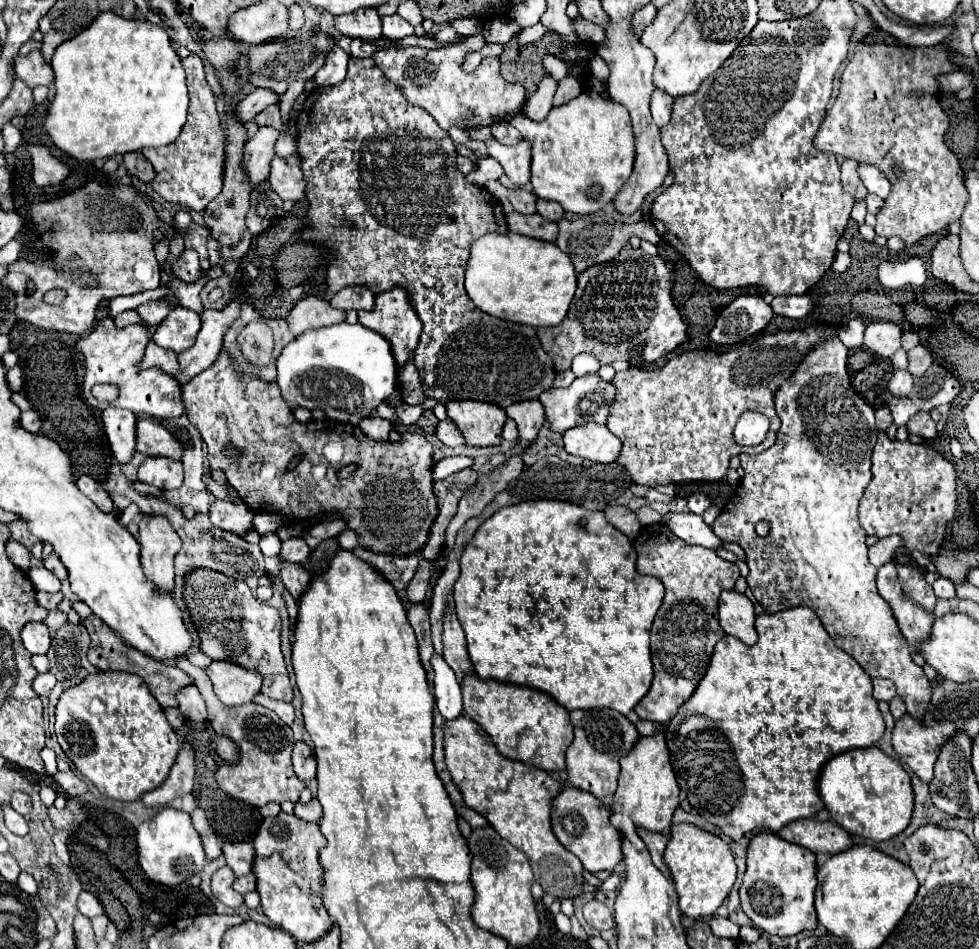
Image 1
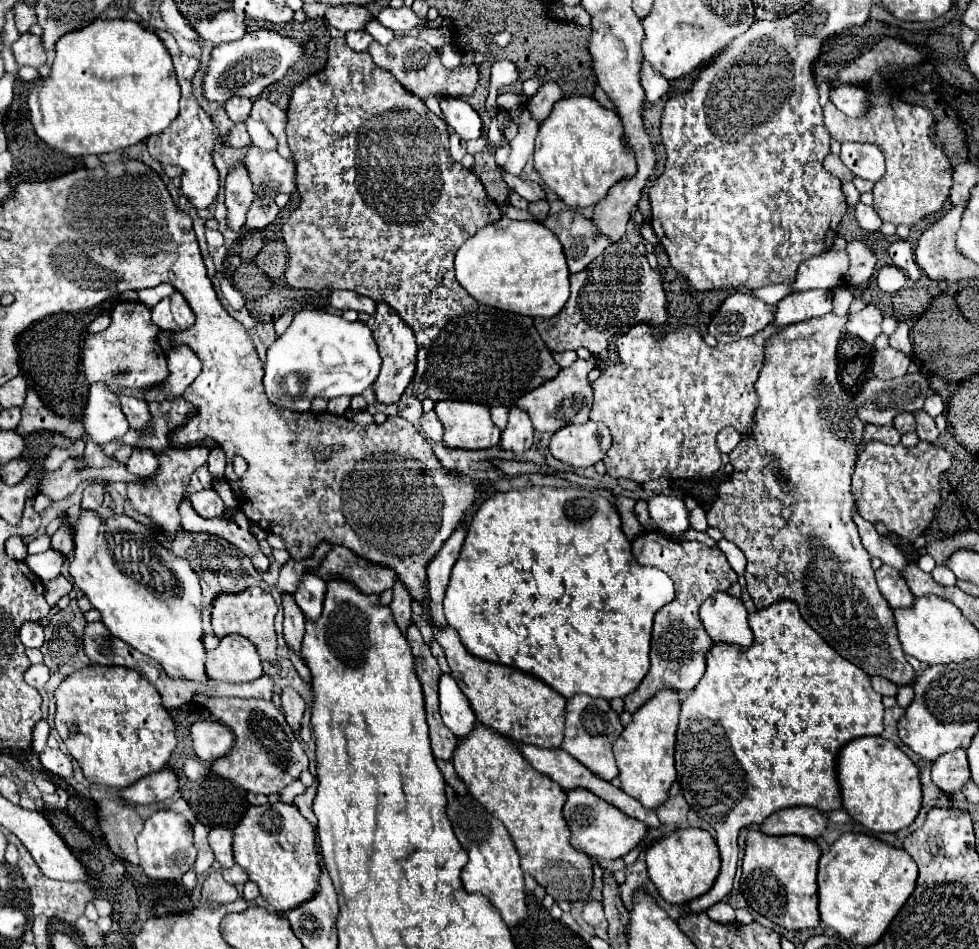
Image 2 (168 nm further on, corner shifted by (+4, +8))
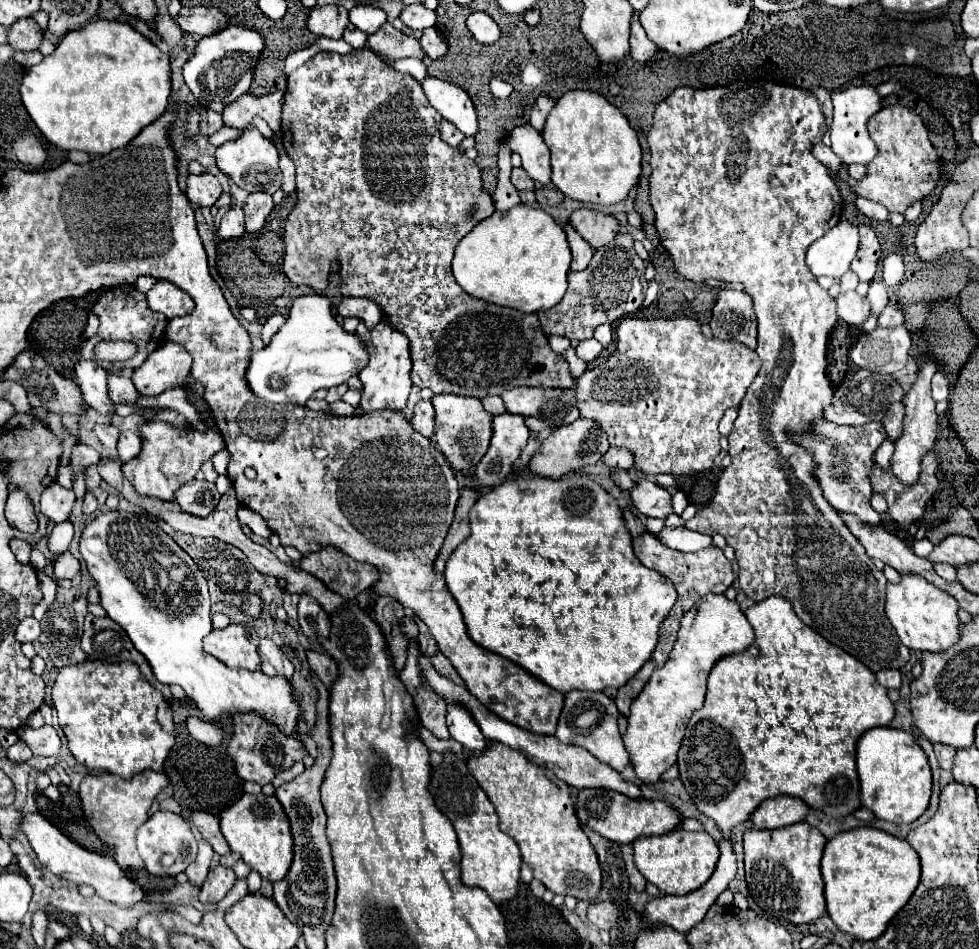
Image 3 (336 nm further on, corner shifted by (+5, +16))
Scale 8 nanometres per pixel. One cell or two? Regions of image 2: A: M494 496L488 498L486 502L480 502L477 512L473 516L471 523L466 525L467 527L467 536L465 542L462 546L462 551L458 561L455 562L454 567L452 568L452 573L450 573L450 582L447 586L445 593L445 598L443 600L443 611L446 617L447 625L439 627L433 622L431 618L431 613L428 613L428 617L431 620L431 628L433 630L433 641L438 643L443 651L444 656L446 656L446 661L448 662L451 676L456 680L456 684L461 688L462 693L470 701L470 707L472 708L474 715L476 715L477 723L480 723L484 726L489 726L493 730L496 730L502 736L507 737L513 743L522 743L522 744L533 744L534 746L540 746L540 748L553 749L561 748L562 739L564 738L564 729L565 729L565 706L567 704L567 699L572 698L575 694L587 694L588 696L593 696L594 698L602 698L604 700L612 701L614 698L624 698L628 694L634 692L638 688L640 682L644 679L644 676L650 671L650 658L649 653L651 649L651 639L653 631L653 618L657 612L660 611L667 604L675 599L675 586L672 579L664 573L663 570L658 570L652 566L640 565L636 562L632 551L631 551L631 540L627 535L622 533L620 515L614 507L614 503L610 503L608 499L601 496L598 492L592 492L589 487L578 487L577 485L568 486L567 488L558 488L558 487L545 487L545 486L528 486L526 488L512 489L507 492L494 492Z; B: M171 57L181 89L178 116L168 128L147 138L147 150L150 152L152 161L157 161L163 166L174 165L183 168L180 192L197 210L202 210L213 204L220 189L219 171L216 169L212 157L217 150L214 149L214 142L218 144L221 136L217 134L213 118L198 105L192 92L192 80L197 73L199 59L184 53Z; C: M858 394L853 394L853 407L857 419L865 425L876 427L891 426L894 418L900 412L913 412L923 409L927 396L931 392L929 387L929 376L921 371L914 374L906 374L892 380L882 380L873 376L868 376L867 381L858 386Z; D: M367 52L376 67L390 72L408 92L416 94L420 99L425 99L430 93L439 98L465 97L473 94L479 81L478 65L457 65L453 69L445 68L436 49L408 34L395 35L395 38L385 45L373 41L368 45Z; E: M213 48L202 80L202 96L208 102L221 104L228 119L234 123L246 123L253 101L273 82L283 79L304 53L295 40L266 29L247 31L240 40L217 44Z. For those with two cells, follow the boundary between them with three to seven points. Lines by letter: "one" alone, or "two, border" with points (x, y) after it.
A: two, border (447, 625), (457, 631), (460, 641), (474, 655), (535, 675), (566, 699)
B: one
C: one
D: one
E: two, border (253, 100), (236, 95), (221, 105)

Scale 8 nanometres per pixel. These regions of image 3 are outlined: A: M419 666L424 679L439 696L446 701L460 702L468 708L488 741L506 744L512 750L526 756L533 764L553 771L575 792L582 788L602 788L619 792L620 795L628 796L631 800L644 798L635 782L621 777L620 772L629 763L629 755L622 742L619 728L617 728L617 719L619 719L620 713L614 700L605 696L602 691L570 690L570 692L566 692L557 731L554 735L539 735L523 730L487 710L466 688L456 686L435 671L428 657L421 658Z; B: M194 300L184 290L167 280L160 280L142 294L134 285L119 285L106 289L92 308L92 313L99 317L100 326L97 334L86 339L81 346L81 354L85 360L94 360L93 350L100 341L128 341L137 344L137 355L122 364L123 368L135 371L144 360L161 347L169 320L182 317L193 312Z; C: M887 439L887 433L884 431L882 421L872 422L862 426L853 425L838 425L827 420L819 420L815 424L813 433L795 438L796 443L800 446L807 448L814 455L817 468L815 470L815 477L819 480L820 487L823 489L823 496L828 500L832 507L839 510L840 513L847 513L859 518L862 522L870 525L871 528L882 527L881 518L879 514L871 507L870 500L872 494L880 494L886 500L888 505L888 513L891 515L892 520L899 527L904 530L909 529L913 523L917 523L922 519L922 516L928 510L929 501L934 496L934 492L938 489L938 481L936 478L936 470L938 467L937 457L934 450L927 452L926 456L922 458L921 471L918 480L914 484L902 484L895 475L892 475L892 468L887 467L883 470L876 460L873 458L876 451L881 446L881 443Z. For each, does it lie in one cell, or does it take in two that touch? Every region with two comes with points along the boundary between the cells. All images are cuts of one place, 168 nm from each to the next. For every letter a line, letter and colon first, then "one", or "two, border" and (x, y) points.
A: two, border (554, 734), (564, 743), (579, 745), (586, 749), (601, 762), (619, 773)
B: two, border (146, 294), (146, 304), (153, 311), (162, 313), (169, 319)
C: two, border (873, 458), (867, 477), (872, 493)

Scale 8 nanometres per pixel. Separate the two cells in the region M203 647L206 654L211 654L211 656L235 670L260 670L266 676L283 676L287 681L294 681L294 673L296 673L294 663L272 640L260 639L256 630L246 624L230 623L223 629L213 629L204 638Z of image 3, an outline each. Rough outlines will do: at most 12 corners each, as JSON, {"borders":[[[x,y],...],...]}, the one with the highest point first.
{"borders":[[[230,623],[203,640],[211,654],[235,670],[260,670],[260,637]],[[260,639],[260,671],[294,681],[294,663],[272,640]]]}

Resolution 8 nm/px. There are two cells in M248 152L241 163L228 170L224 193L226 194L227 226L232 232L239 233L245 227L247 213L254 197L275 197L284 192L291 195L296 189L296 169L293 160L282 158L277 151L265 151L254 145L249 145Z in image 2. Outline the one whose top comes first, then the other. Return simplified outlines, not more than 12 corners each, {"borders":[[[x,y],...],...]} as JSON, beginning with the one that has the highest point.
{"borders":[[[249,145],[244,166],[257,197],[296,189],[293,160]],[[244,163],[225,179],[227,226],[239,233],[256,195]]]}

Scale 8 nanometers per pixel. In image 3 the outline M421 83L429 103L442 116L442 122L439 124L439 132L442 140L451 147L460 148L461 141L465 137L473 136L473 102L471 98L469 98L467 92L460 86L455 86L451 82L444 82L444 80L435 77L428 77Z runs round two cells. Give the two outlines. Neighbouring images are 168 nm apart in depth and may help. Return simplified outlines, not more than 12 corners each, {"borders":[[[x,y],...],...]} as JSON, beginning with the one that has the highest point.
{"borders":[[[422,81],[429,103],[465,137],[473,136],[473,102],[460,86]],[[444,119],[439,124],[442,140],[460,148],[465,134]]]}

